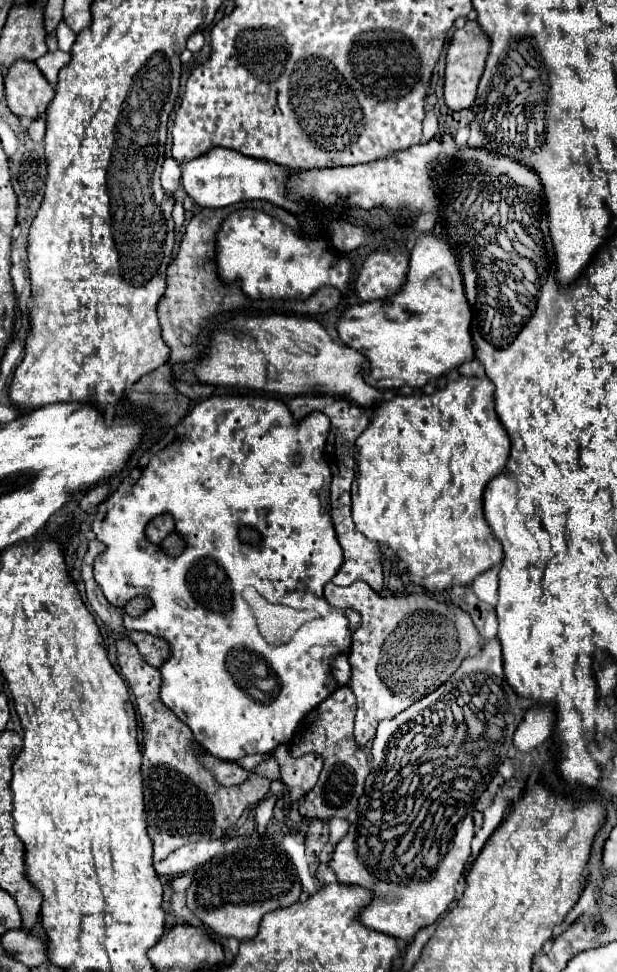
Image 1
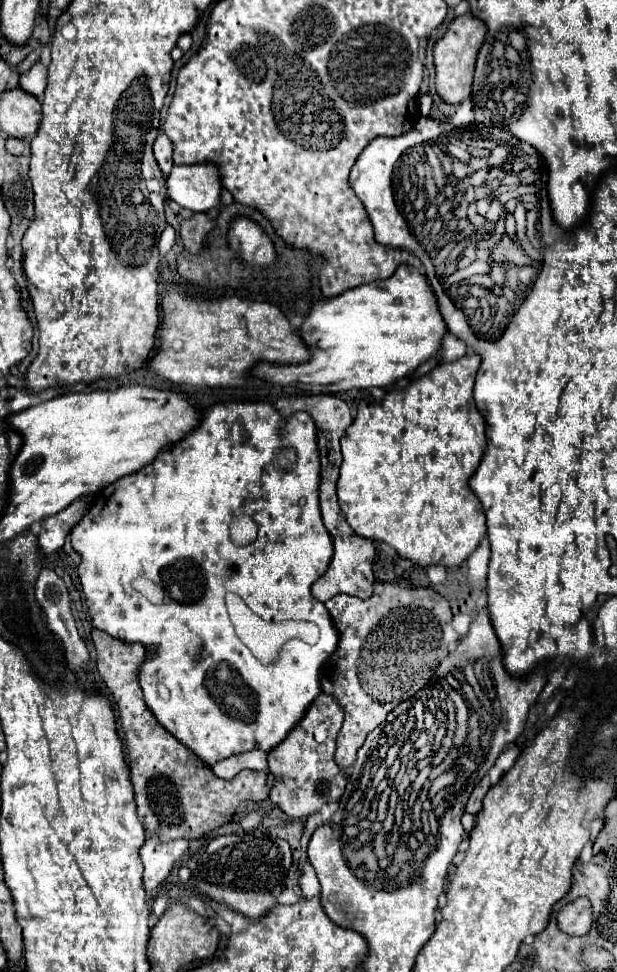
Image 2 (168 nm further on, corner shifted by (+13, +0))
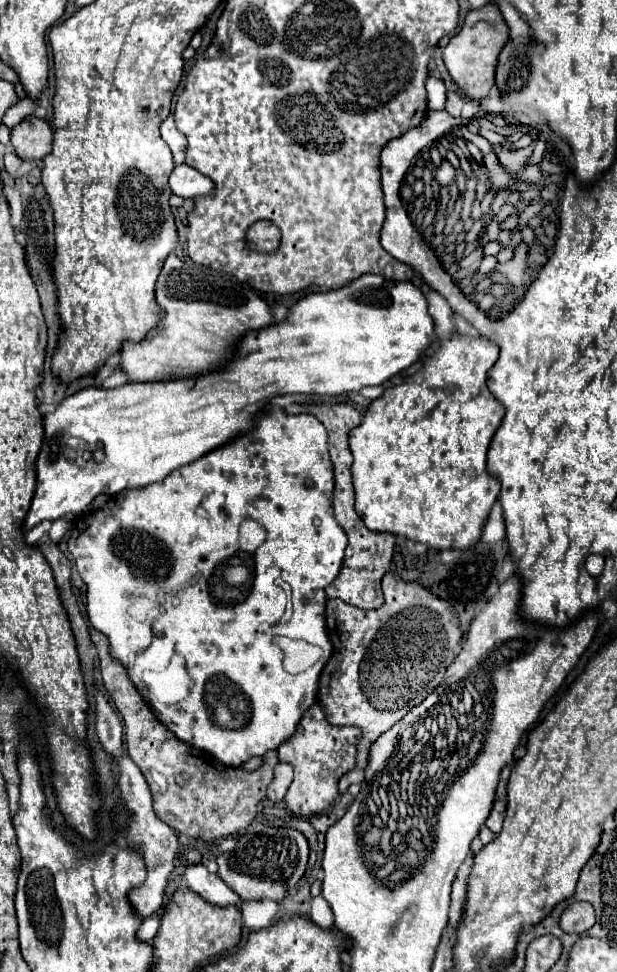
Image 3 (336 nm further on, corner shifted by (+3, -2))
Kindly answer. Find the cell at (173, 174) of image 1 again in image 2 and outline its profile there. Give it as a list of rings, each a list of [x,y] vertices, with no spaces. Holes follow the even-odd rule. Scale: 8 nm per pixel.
[[[160,133],[158,139],[154,141],[154,157],[162,169],[162,175],[166,177],[172,169],[172,145],[164,133]]]

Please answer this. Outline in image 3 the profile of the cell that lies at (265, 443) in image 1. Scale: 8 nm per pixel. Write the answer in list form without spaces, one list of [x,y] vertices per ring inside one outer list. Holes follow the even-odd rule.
[[[272,407],[270,411],[266,411],[266,413],[262,413],[262,415],[258,417],[256,429],[254,429],[254,431],[250,431],[250,433],[246,433],[246,435],[234,439],[232,443],[226,443],[226,445],[218,447],[216,451],[210,451],[208,455],[196,459],[194,463],[188,463],[188,465],[184,465],[184,467],[180,467],[180,469],[176,469],[176,471],[172,471],[172,473],[170,473],[164,481],[160,481],[160,483],[152,483],[152,485],[140,487],[140,489],[126,489],[126,491],[122,491],[122,493],[110,497],[108,503],[106,503],[104,507],[80,515],[80,517],[74,521],[74,527],[70,529],[68,551],[72,553],[74,565],[76,565],[76,569],[78,569],[78,575],[82,577],[82,581],[84,581],[84,585],[86,585],[86,599],[88,599],[88,605],[86,605],[86,607],[88,607],[88,621],[90,621],[90,625],[92,625],[94,629],[102,631],[102,633],[108,637],[108,641],[110,641],[110,655],[112,655],[114,659],[118,659],[118,661],[126,667],[130,681],[134,683],[134,687],[138,689],[138,693],[144,697],[144,701],[150,705],[150,709],[158,715],[158,719],[160,719],[180,741],[184,741],[184,743],[188,743],[188,745],[192,745],[192,747],[196,747],[196,749],[202,749],[202,751],[212,753],[218,761],[222,761],[222,763],[228,765],[228,767],[240,767],[242,763],[246,763],[246,761],[252,759],[252,757],[260,757],[260,755],[264,755],[264,753],[270,751],[270,749],[278,749],[278,745],[282,745],[282,743],[296,731],[296,723],[300,721],[300,717],[304,715],[304,711],[306,711],[310,705],[314,705],[314,701],[316,701],[320,671],[322,671],[322,667],[326,665],[326,661],[330,659],[330,655],[332,655],[332,645],[330,645],[328,635],[326,635],[326,617],[324,617],[324,615],[326,615],[326,593],[324,593],[324,589],[326,589],[326,587],[334,581],[334,577],[338,575],[338,571],[340,571],[340,567],[342,567],[342,559],[344,559],[344,549],[346,549],[346,545],[348,545],[348,539],[346,539],[344,529],[342,529],[342,527],[336,523],[336,519],[334,519],[332,491],[334,491],[334,473],[332,473],[332,461],[330,455],[328,455],[328,433],[326,433],[324,425],[322,425],[314,415],[288,415],[288,413],[286,413],[284,409],[280,409],[280,407]],[[244,517],[254,517],[254,521],[258,521],[258,523],[266,529],[266,541],[254,551],[254,559],[252,559],[254,565],[248,565],[248,567],[246,567],[246,561],[238,561],[238,559],[236,559],[236,555],[238,555],[238,551],[240,551],[240,545],[238,545],[238,529],[240,529],[240,523],[244,521]],[[258,579],[274,579],[274,583],[276,583],[278,587],[284,589],[284,605],[286,605],[284,608],[293,608],[293,614],[288,622],[282,623],[280,620],[280,623],[276,623],[276,625],[266,625],[266,623],[262,625],[260,621],[254,621],[254,623],[248,621],[248,619],[250,619],[250,603],[248,603],[250,587],[258,587]],[[278,635],[290,637],[290,639],[304,639],[304,641],[308,641],[308,643],[312,643],[312,645],[322,645],[322,651],[324,651],[324,653],[322,653],[322,659],[320,659],[316,665],[312,665],[310,669],[306,669],[304,673],[298,673],[298,675],[286,673],[284,667],[282,667],[284,653],[282,653],[282,649],[280,649],[278,645],[274,645],[274,641],[272,641],[272,639],[278,637]]]

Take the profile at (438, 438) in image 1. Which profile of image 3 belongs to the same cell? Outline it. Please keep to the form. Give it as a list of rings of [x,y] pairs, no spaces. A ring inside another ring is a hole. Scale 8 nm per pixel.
[[[452,335],[440,339],[440,347],[408,377],[414,383],[386,387],[384,395],[370,403],[364,421],[350,433],[356,513],[370,531],[404,535],[434,549],[470,547],[480,537],[482,523],[500,493],[500,483],[496,477],[488,477],[486,469],[488,445],[506,411],[486,385],[488,369],[496,363],[498,353],[498,345],[486,337]]]

